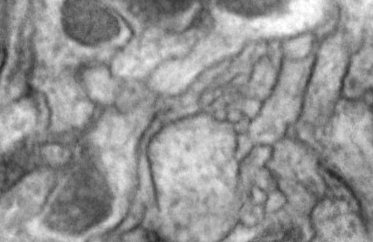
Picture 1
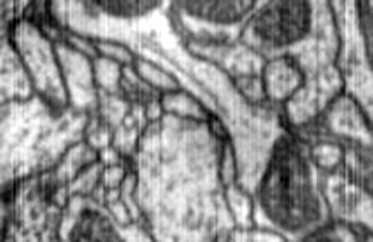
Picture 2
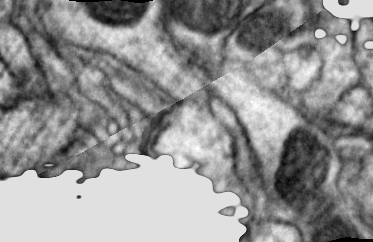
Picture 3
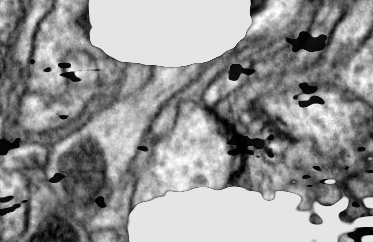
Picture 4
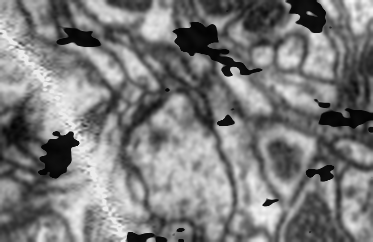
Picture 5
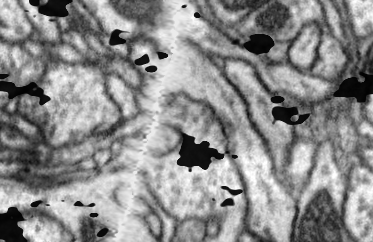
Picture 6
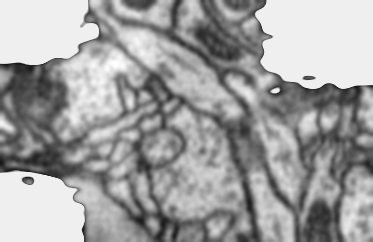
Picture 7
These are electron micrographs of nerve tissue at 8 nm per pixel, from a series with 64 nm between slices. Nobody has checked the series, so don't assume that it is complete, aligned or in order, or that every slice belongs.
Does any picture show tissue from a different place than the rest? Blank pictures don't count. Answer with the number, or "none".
none

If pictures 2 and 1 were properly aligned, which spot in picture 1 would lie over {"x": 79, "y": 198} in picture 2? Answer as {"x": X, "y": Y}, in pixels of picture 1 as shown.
{"x": 293, "y": 198}

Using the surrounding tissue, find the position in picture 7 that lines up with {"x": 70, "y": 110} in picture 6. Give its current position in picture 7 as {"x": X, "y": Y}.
{"x": 71, "y": 103}

